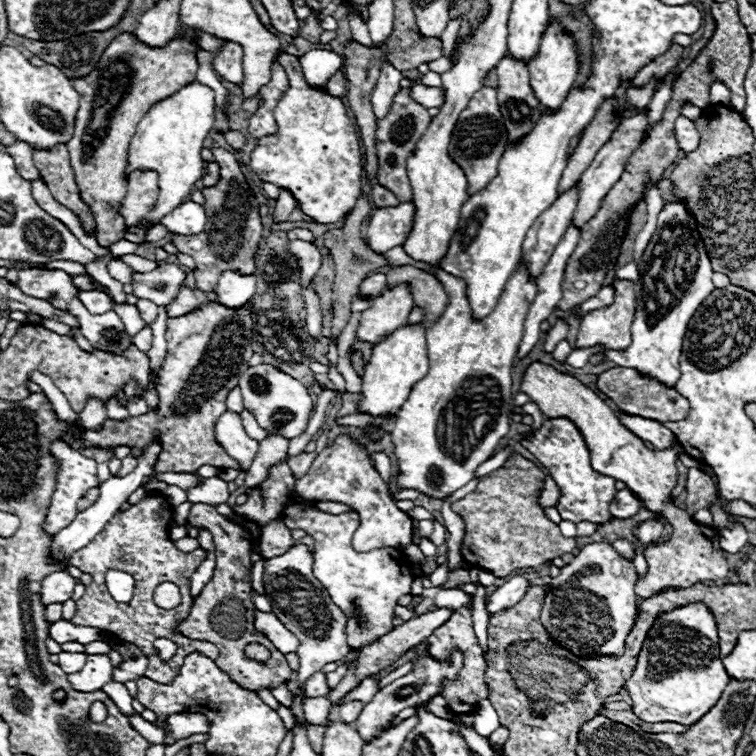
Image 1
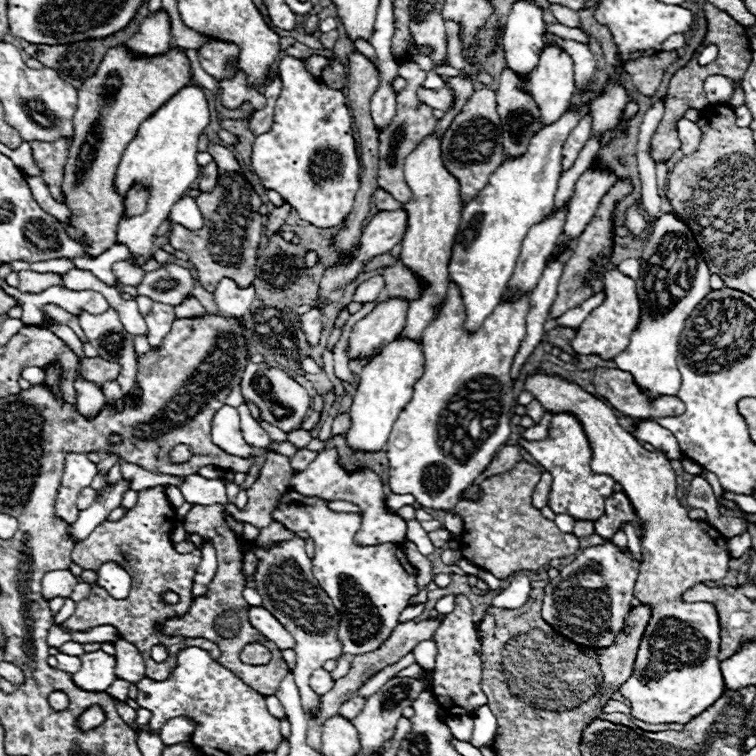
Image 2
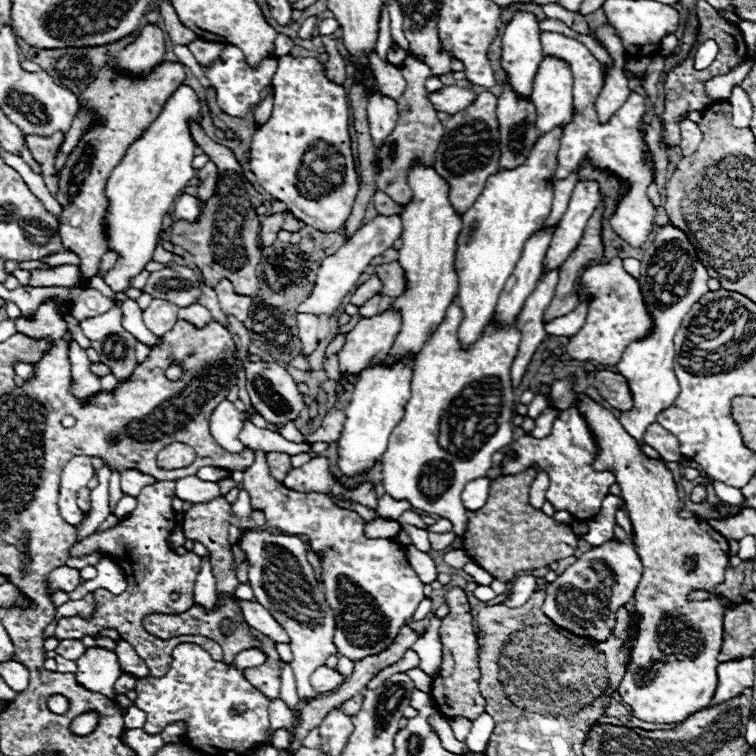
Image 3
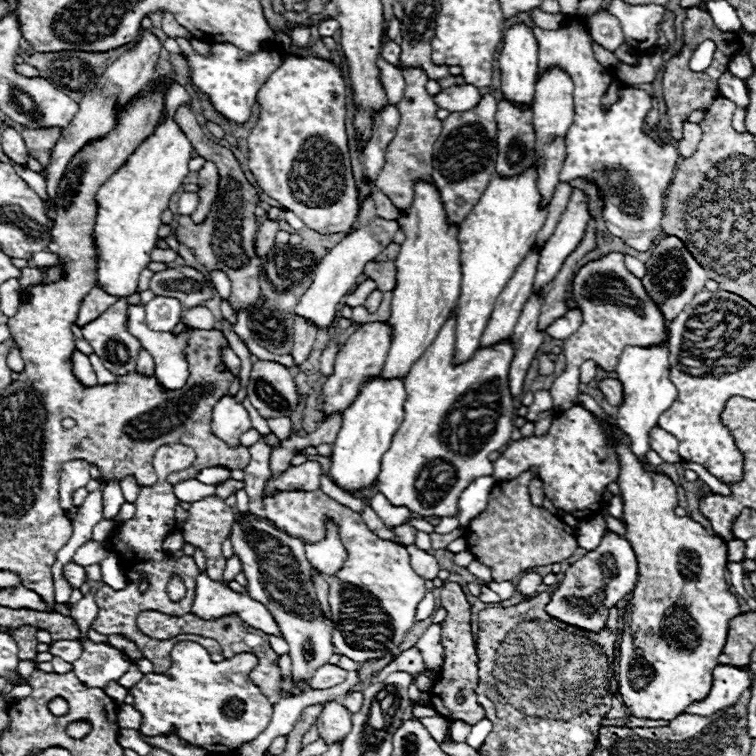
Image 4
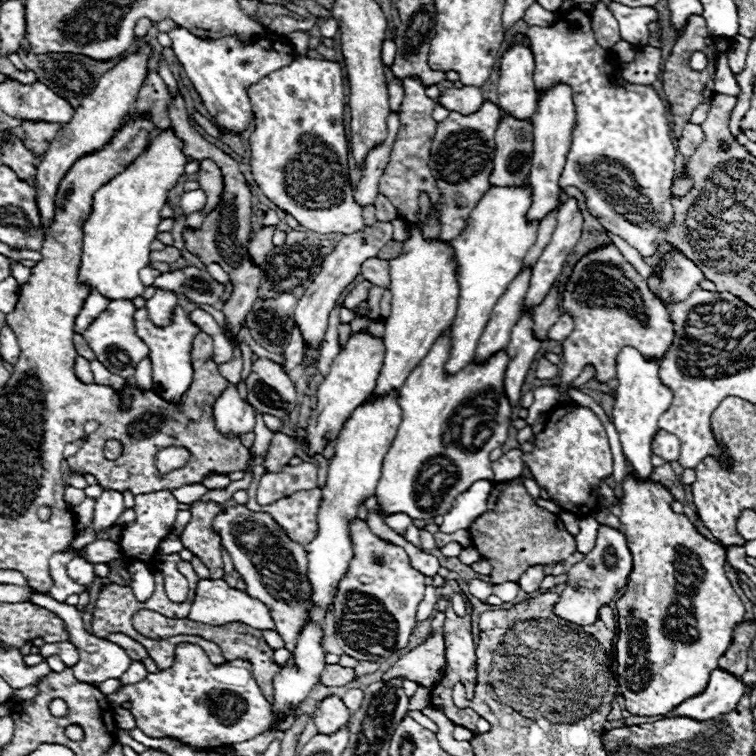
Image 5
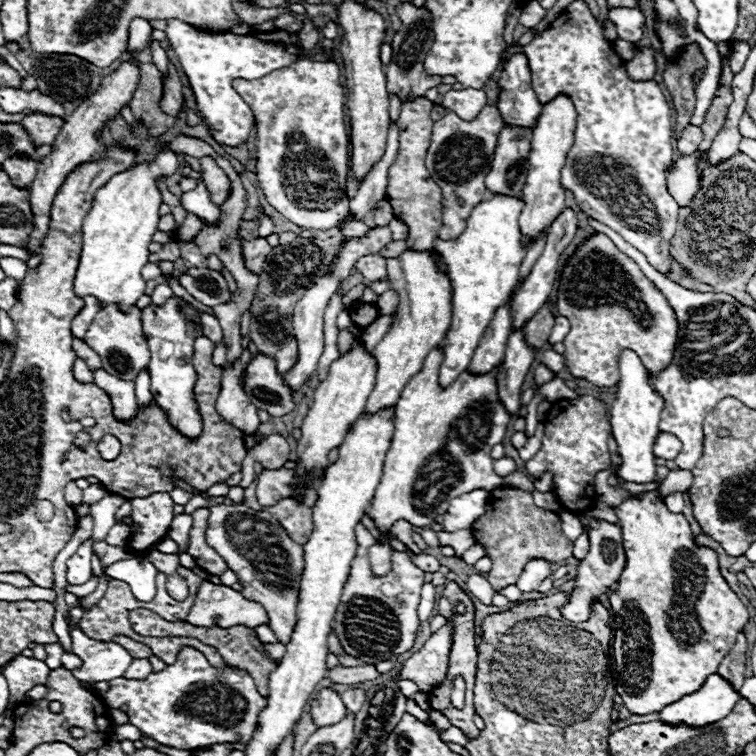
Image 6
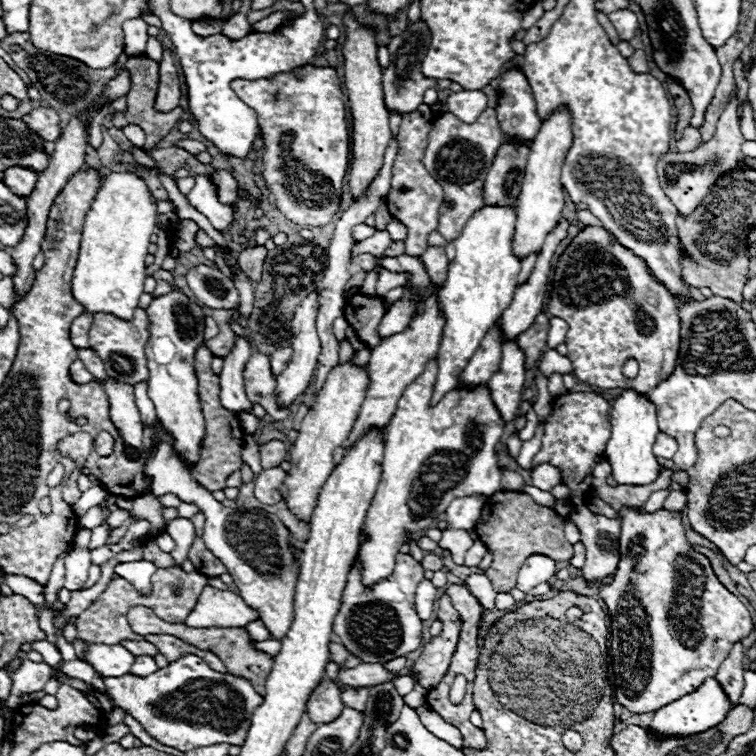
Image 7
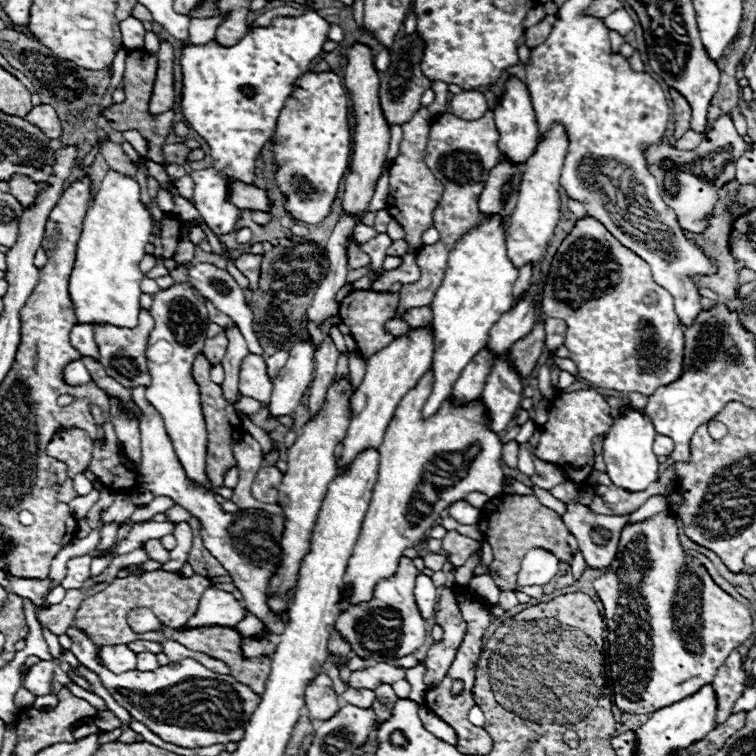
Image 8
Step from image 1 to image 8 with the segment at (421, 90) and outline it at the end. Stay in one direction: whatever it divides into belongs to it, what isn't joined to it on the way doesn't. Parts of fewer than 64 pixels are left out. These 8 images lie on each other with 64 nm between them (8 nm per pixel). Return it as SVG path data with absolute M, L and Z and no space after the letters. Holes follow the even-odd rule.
M464 90L460 94L454 94L450 100L450 112L464 120L478 120L488 112L488 102L482 92L476 90Z

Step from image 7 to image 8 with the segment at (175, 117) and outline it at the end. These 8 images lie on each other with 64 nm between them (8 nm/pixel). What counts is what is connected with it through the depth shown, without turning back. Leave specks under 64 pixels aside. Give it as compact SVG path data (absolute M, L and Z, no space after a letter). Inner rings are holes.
M132 50L128 52L126 56L126 72L124 72L124 102L120 104L112 104L110 108L104 108L102 110L102 116L110 122L110 126L118 132L124 132L124 130L138 130L146 140L148 140L148 156L150 160L162 164L164 162L164 156L162 156L162 146L166 144L166 136L170 134L172 130L172 120L174 120L174 112L164 112L164 114L158 114L158 116L150 116L148 112L148 100L150 100L150 94L152 94L152 88L154 88L154 80L156 80L156 68L158 68L158 58L154 52L150 50Z

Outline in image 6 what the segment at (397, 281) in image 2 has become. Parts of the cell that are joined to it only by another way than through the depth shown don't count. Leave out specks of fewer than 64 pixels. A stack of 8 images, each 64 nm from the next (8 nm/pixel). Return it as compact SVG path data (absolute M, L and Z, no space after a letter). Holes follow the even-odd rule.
M370 254L366 258L360 258L356 262L356 268L358 272L362 272L362 276L370 282L374 280L380 280L386 276L386 258L378 256L378 254Z

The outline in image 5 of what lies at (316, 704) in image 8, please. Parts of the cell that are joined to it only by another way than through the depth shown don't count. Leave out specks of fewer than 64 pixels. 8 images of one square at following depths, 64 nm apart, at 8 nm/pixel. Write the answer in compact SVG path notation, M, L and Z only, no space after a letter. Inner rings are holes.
M328 696L318 702L312 720L318 728L318 732L330 734L338 730L342 724L348 724L350 720L350 710L344 706L344 702L338 696Z

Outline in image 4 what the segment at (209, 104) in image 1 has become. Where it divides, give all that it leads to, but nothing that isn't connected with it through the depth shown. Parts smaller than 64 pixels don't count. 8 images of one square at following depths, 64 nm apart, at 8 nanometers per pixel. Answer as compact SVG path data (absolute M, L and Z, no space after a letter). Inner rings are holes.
M170 84L166 92L166 122L158 124L154 134L148 136L140 148L128 158L128 162L110 176L110 180L98 190L98 214L94 224L94 244L98 252L96 282L108 294L128 298L138 292L138 278L150 264L150 252L158 240L160 216L168 208L170 196L182 186L188 174L188 162L192 158L192 144L172 120L180 104L188 104L188 92L178 84Z

